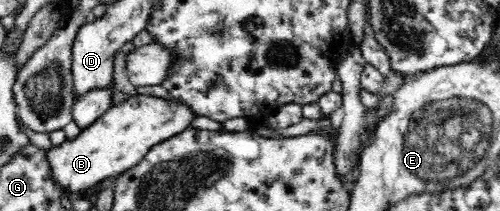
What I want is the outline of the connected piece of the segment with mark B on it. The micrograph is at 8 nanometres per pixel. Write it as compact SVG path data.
M137 93L117 105L112 105L96 122L90 124L86 130L80 131L74 141L65 141L59 148L52 146L47 152L47 156L53 178L57 181L58 186L71 190L71 192L79 192L88 187L96 188L98 182L102 183L103 180L112 176L116 178L126 170L131 170L160 142L165 142L192 127L192 122L196 117L198 117L198 113L188 103L184 103L178 98L162 98Z

